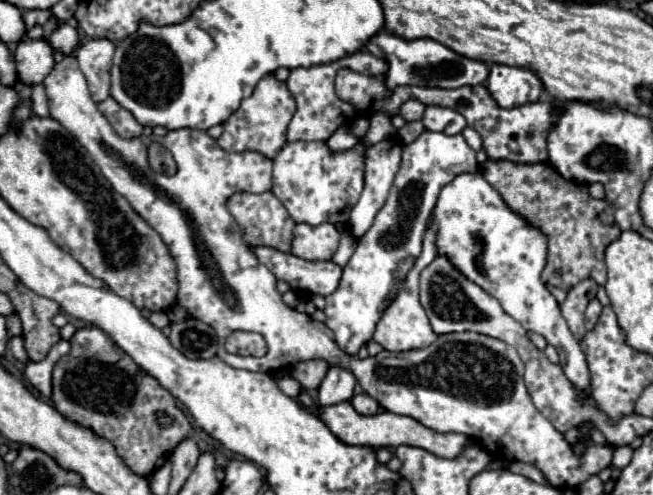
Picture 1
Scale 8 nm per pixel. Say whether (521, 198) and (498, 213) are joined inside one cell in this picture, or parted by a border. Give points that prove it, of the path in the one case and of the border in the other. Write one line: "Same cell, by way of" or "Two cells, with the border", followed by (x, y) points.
Two cells, with the border (490, 186), (498, 191), (506, 206), (510, 207), (513, 213), (521, 214), (521, 217), (530, 226)

